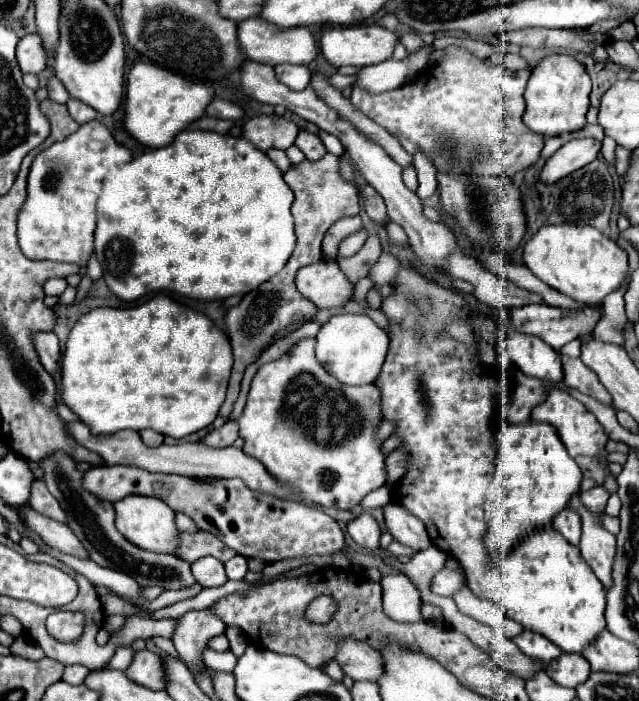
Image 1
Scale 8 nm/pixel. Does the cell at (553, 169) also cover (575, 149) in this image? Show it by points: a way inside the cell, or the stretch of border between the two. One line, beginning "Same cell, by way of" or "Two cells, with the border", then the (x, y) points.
Same cell, by way of (564, 161)

